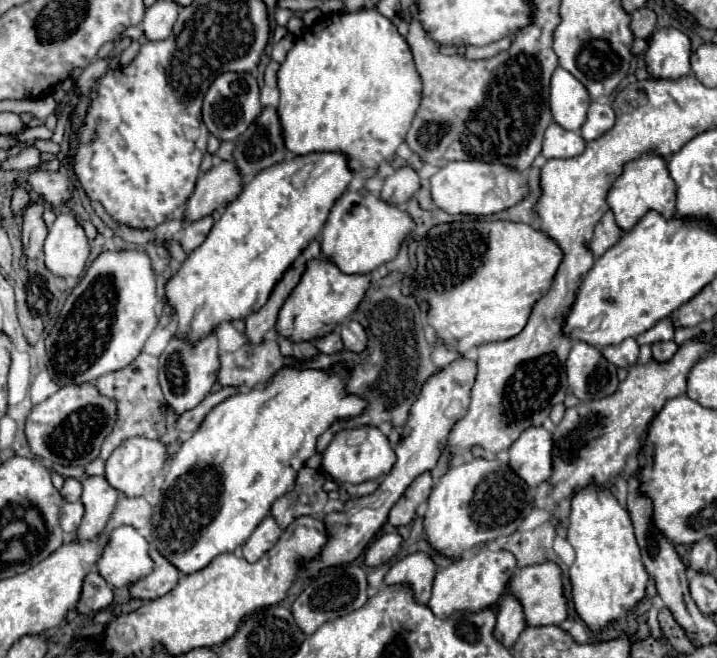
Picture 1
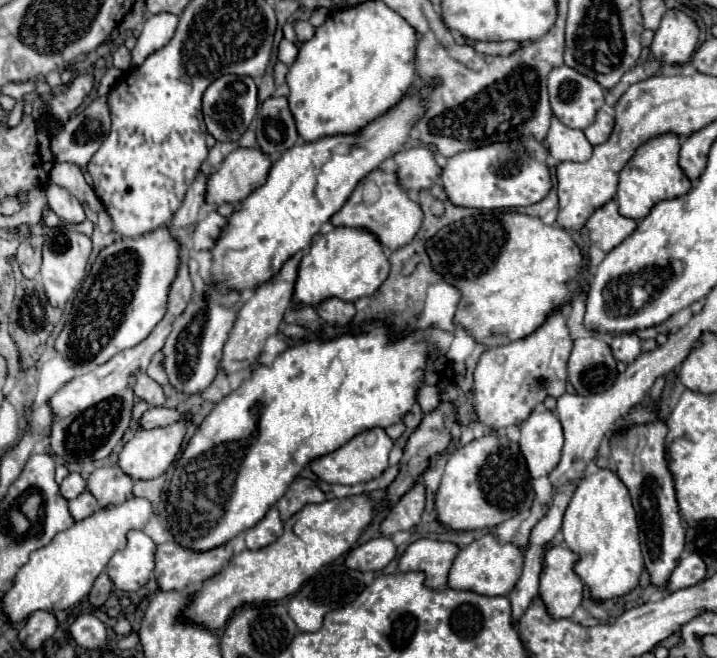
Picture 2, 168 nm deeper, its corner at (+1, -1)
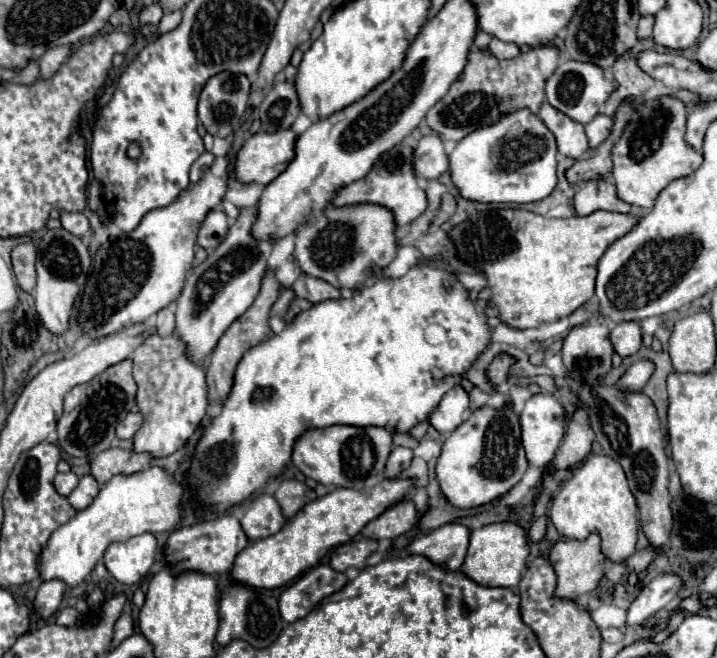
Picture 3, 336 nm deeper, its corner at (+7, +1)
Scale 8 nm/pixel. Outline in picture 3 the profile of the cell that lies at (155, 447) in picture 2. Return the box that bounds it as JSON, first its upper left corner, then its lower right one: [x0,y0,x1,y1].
[134,336,208,458]

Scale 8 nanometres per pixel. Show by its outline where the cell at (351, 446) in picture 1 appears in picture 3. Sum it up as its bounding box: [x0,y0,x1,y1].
[292,426,392,488]

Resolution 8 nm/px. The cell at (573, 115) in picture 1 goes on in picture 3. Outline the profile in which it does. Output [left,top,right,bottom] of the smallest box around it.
[546,60,616,124]

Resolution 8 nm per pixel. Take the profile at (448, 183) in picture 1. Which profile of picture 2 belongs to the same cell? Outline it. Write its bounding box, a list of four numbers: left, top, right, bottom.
[440,136,552,210]

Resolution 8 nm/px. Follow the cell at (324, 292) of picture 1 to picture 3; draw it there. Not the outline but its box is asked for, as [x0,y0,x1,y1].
[294,204,398,290]

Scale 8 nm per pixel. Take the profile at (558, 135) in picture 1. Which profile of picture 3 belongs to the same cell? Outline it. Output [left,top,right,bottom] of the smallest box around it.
[540,102,588,158]

